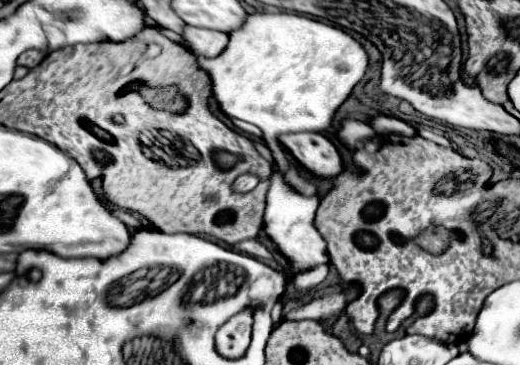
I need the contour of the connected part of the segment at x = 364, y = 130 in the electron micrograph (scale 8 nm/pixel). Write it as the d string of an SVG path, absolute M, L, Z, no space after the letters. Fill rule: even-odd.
M347 120L343 122L343 128L339 132L341 142L349 148L349 150L357 150L361 148L361 140L365 136L375 136L375 132L371 130L371 126L367 122L357 122L357 120Z

